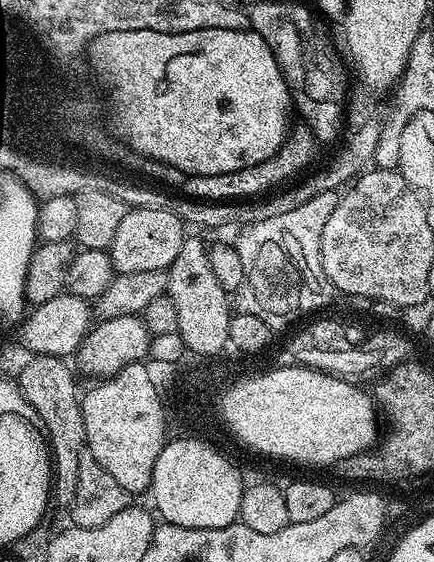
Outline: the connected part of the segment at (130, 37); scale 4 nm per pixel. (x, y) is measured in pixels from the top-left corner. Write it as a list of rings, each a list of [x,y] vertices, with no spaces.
[[[203,28],[189,32],[118,30],[97,36],[90,45],[90,60],[91,56],[97,74],[104,79],[104,84],[108,87],[108,96],[112,99],[112,124],[120,131],[119,139],[140,157],[148,157],[169,164],[188,176],[217,176],[246,170],[250,166],[258,166],[258,162],[266,162],[266,158],[273,156],[286,143],[286,137],[290,132],[290,129],[288,130],[288,107],[290,110],[294,103],[288,84],[284,81],[284,72],[279,62],[274,58],[266,41],[254,31],[228,30],[227,28]]]

